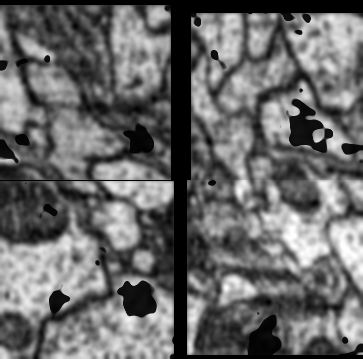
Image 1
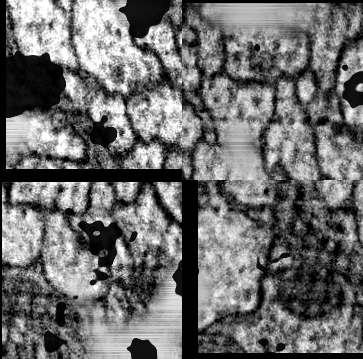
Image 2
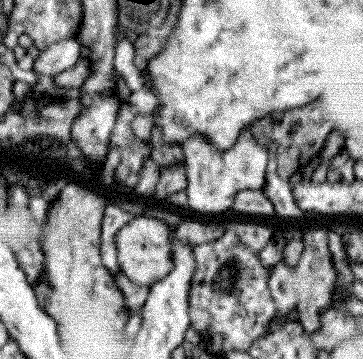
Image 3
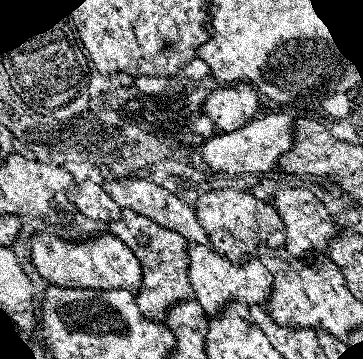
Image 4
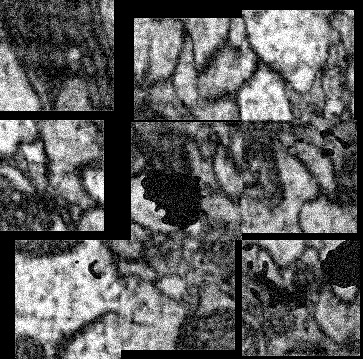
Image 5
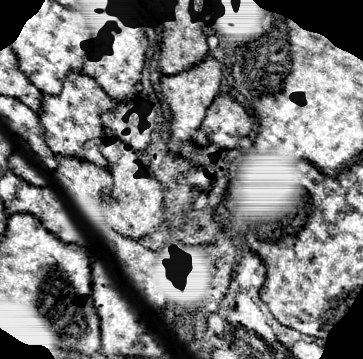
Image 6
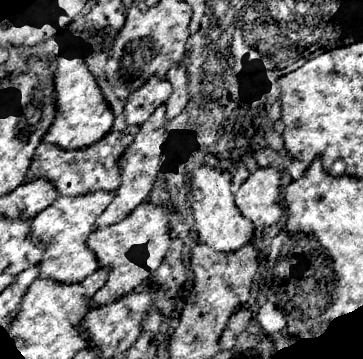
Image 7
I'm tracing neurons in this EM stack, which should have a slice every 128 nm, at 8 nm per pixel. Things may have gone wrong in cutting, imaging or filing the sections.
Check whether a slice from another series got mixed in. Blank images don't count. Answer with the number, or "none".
3

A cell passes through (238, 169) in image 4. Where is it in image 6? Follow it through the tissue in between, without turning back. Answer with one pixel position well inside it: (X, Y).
(191, 93)

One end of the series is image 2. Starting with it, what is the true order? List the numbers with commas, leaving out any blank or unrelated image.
2, 6, 4, 7, 1, 5

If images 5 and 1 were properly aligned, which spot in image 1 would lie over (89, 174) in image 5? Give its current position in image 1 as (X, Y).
(112, 174)

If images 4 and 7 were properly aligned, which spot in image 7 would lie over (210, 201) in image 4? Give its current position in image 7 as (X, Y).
(168, 197)

